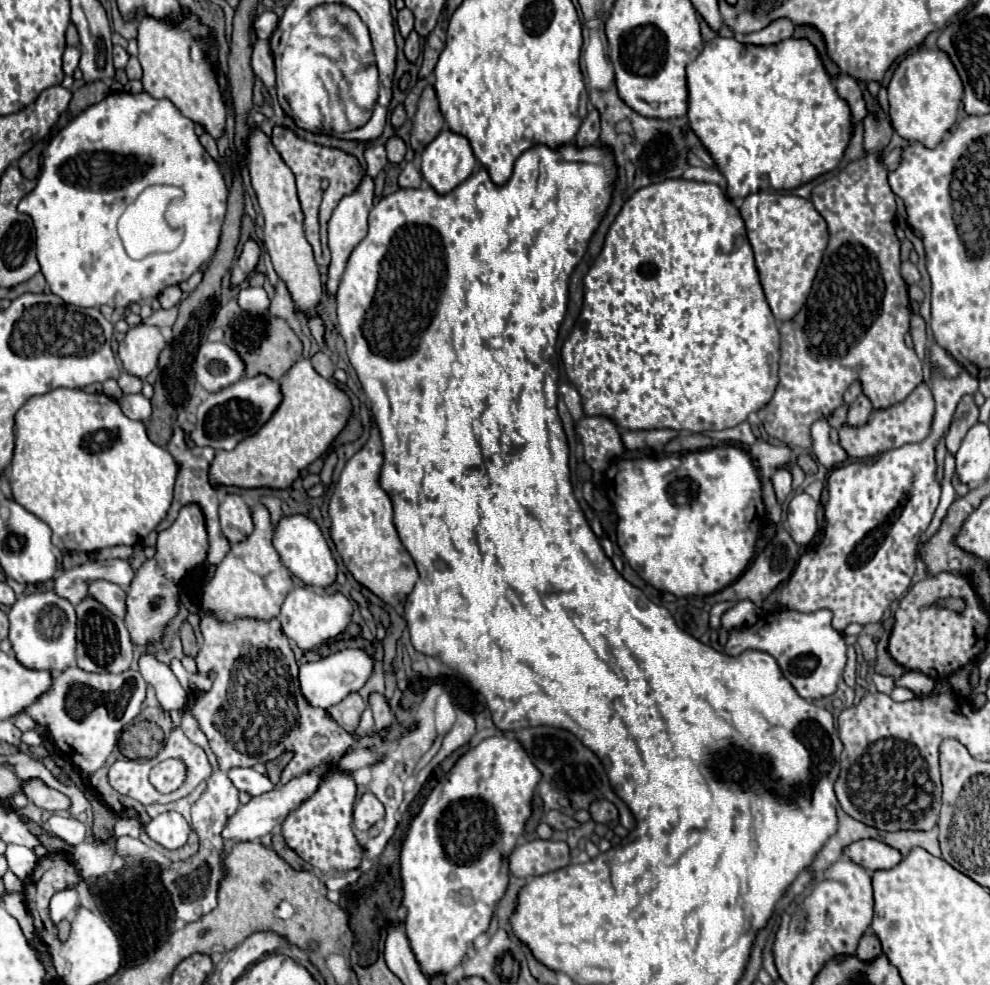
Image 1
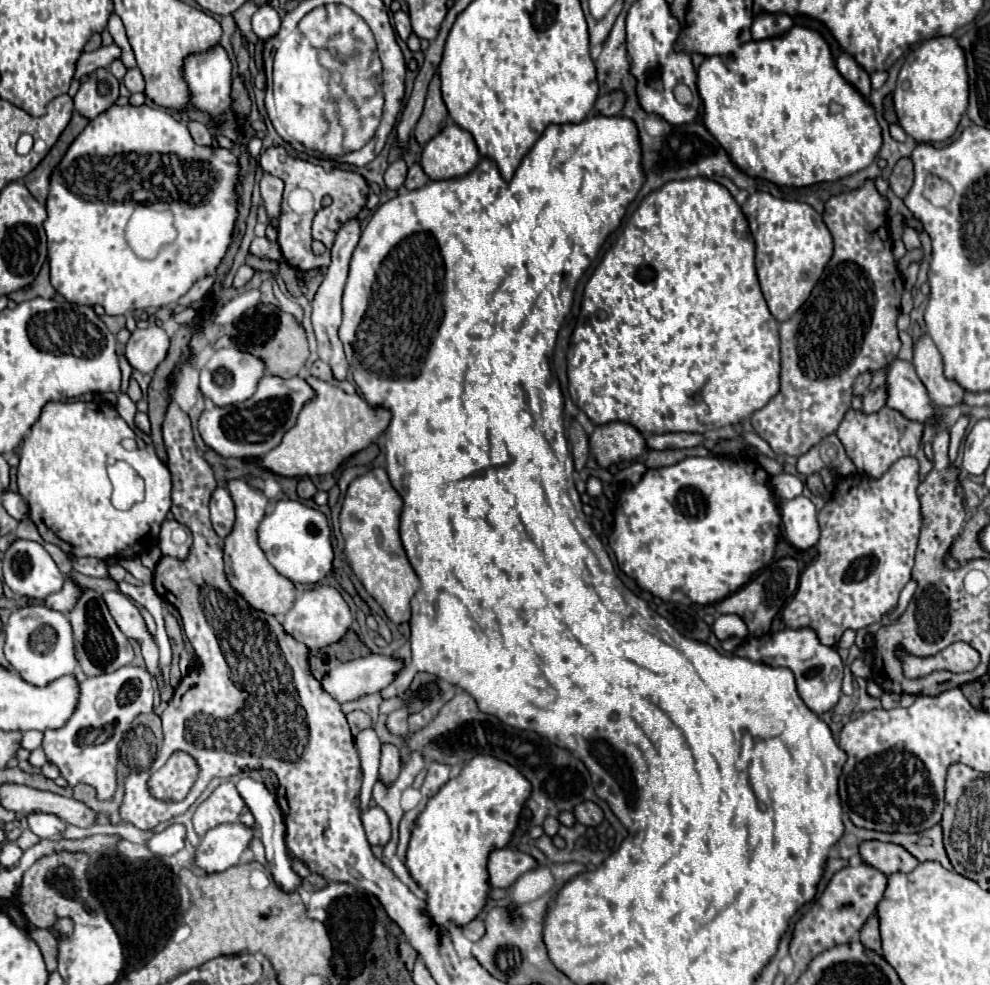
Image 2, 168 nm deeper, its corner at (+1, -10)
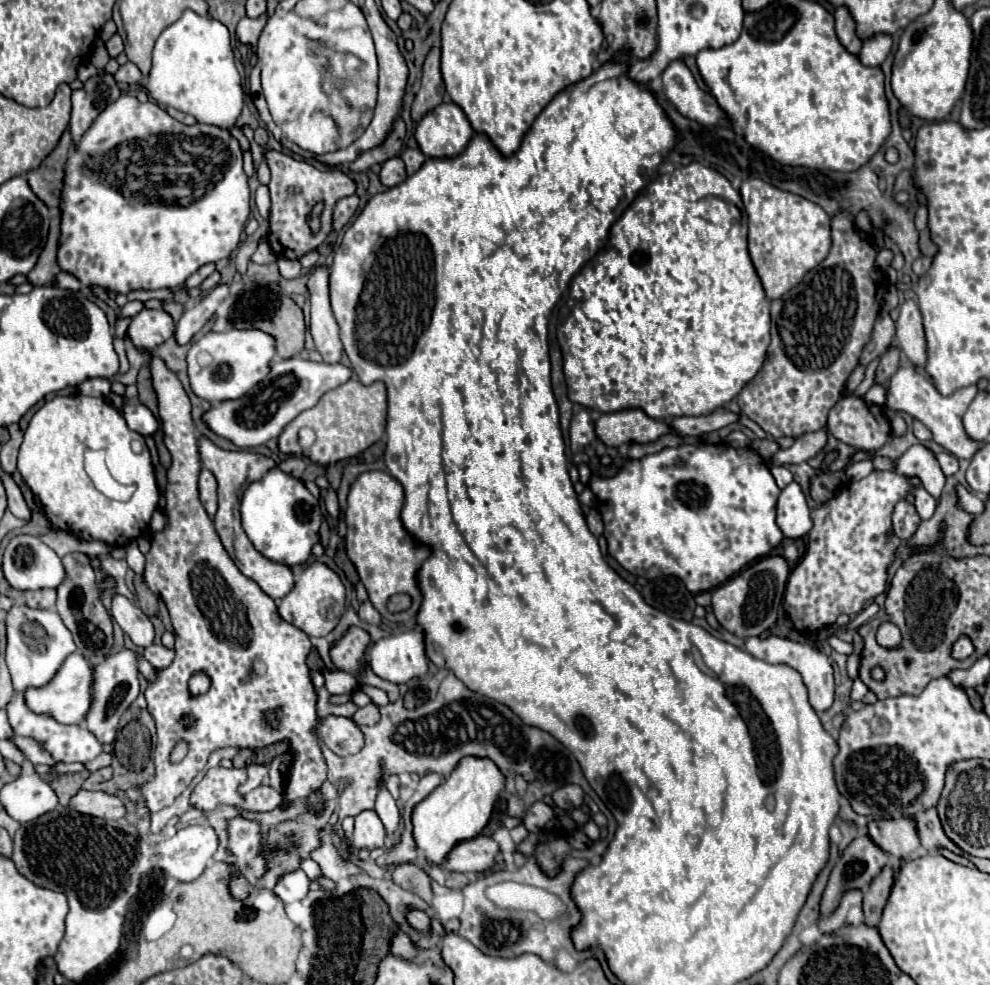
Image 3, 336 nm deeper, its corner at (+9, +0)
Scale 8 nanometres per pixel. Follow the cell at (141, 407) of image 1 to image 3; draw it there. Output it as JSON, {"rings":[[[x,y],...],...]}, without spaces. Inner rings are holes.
{"rings":[[[138,400],[128,402],[122,408],[122,416],[124,416],[128,428],[142,434],[142,436],[154,436],[158,430],[158,420],[154,418],[154,414],[144,404],[140,404]]]}

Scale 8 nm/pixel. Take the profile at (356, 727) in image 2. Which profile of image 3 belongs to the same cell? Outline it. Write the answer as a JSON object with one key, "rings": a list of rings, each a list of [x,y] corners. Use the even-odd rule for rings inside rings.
{"rings":[[[368,704],[368,706],[364,706],[364,708],[358,708],[352,720],[354,720],[358,726],[360,726],[360,724],[368,724],[368,726],[376,724],[376,722],[380,720],[378,706],[376,706],[376,704]]]}

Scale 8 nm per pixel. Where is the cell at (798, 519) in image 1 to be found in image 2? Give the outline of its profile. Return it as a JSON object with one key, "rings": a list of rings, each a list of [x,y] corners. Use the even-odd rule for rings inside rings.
{"rings":[[[804,496],[792,498],[782,506],[782,526],[786,540],[794,548],[806,550],[818,542],[820,528],[816,522],[816,508]]]}

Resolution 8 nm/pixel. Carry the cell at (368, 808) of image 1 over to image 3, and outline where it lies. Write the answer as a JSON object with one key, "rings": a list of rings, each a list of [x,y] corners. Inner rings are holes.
{"rings":[[[366,810],[356,816],[352,842],[358,850],[382,848],[384,840],[386,840],[386,830],[382,828],[382,822],[378,820],[378,814],[374,810]]]}

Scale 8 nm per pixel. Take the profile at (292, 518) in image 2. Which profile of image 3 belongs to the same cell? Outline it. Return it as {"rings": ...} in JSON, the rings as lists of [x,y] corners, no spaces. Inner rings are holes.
{"rings":[[[272,468],[260,480],[246,486],[240,500],[240,516],[242,528],[252,540],[254,548],[266,558],[286,566],[304,564],[310,556],[312,546],[320,540],[318,530],[322,512],[318,498],[308,492],[302,480],[282,472],[280,468]]]}

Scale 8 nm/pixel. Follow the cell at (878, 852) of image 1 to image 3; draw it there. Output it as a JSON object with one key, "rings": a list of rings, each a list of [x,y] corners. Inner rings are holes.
{"rings":[[[912,816],[888,818],[888,820],[872,820],[868,824],[870,838],[888,854],[910,860],[920,852],[918,830],[914,828]]]}

